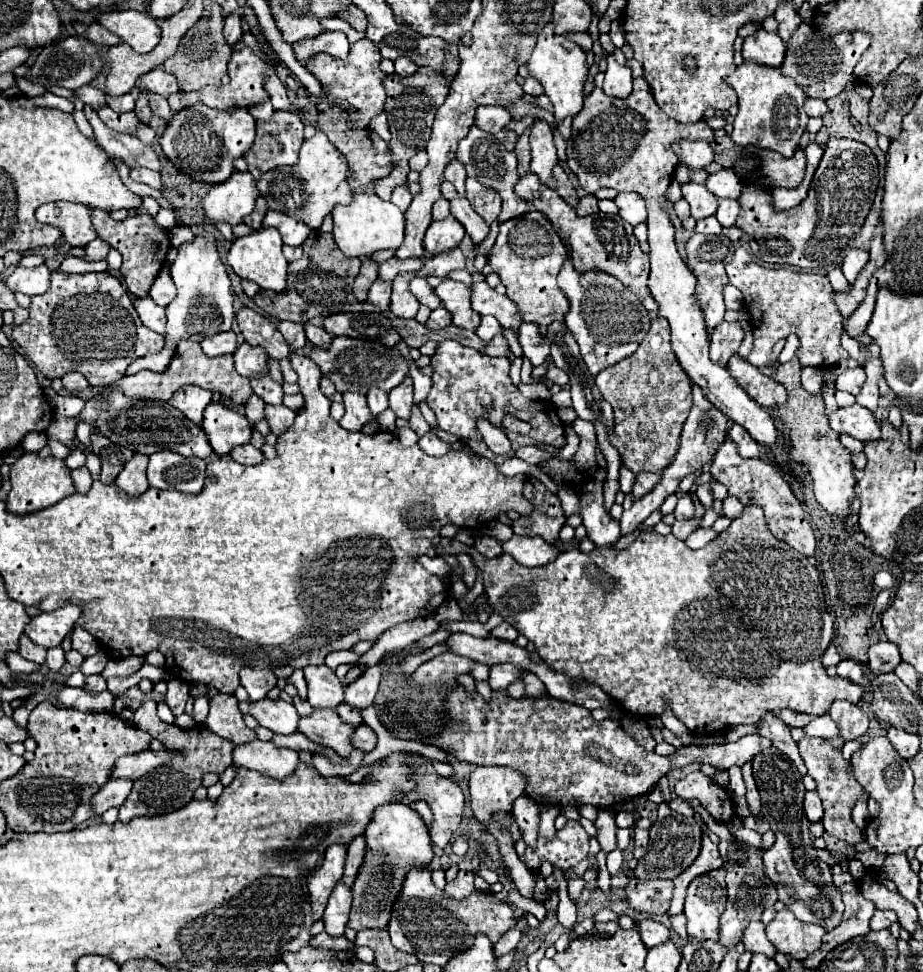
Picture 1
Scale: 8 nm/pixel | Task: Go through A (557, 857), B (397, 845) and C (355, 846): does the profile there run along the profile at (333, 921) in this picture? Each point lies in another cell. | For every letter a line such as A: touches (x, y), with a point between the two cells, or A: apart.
A: apart
B: touches (350, 906)
C: touches (345, 884)

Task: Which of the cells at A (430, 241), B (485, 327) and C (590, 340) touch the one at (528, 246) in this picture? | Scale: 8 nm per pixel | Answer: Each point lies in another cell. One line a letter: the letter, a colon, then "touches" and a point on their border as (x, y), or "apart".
A: apart
B: apart
C: touches (562, 290)

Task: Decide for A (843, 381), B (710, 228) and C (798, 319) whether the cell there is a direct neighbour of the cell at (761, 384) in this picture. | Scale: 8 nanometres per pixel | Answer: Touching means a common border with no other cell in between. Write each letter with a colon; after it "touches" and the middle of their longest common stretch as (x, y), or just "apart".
A: apart
B: apart
C: touches (751, 363)

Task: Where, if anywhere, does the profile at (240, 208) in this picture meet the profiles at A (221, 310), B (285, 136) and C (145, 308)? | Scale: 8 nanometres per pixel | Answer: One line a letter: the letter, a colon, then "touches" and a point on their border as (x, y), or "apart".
A: apart
B: touches (251, 175)
C: apart

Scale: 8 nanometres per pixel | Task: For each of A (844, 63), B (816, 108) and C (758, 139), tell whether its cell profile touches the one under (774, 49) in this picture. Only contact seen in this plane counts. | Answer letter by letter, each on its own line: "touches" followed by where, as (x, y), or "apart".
A: touches (784, 55)
B: apart
C: touches (762, 64)

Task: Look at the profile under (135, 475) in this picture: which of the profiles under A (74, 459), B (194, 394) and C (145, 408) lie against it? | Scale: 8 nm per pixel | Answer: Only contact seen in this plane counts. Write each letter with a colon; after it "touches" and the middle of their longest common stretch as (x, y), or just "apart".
A: apart
B: apart
C: touches (142, 454)

